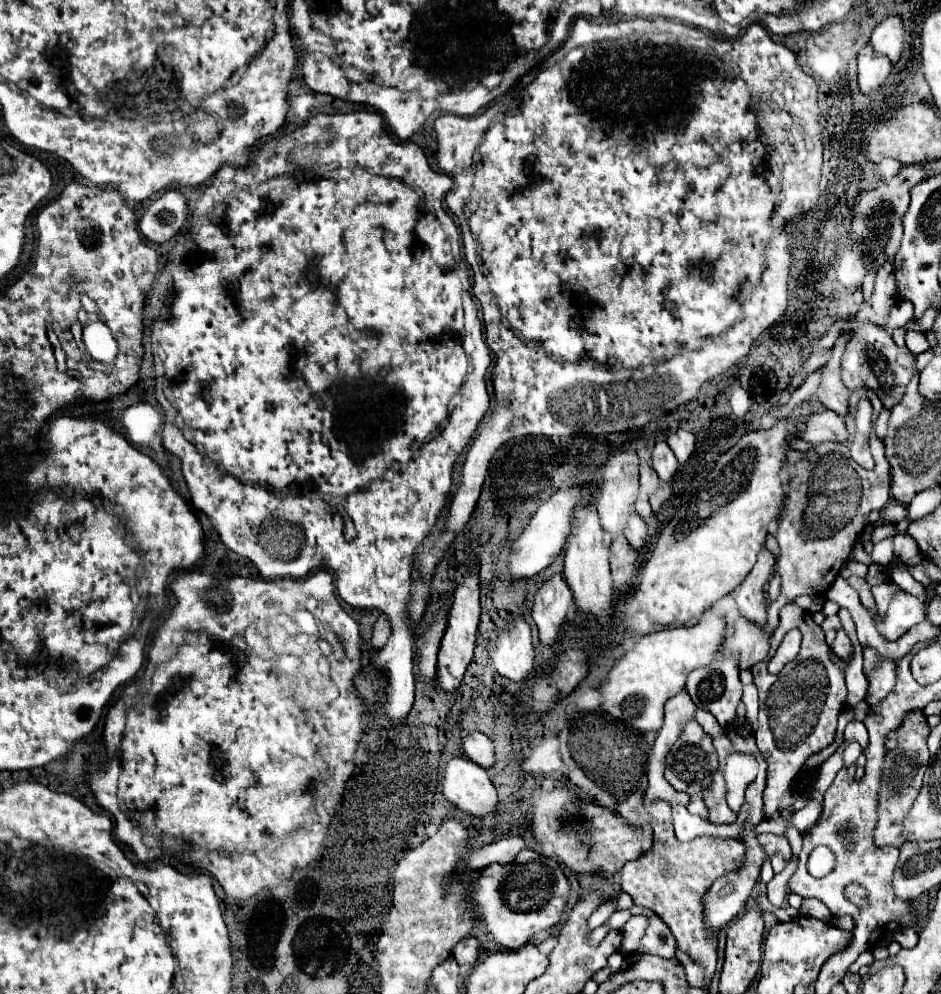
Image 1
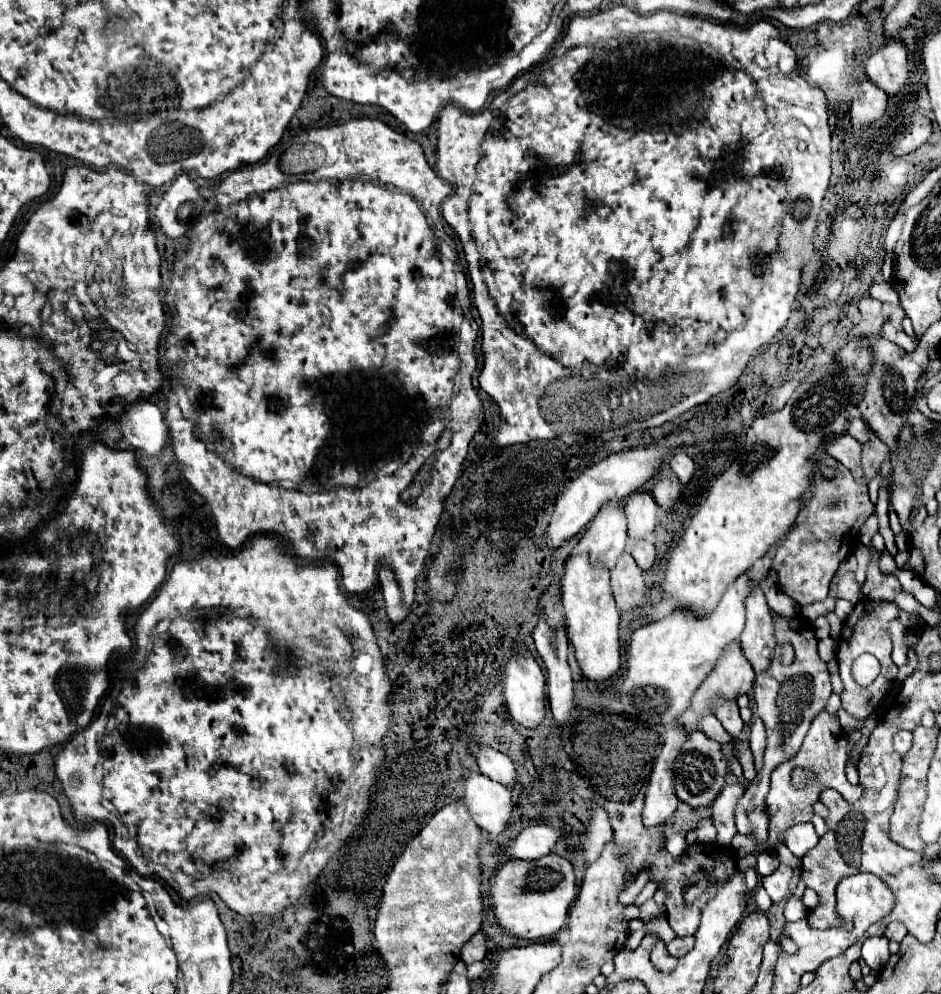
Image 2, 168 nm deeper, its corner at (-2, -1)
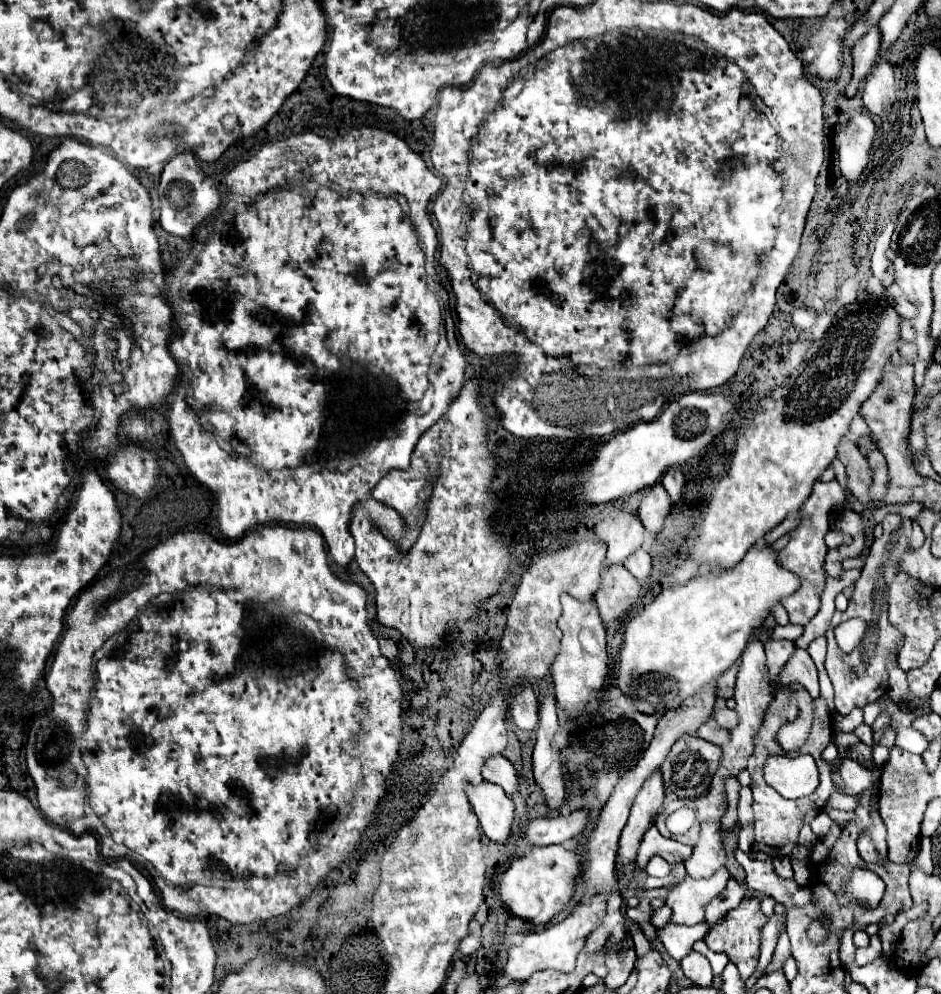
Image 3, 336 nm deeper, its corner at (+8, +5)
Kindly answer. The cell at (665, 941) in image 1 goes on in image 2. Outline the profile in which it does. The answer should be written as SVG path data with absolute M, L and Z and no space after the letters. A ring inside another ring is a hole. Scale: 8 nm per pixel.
M658 940L658 942L656 942L656 946L652 948L650 960L658 970L664 973L672 972L676 968L676 958L668 954L666 944L664 944L662 940Z

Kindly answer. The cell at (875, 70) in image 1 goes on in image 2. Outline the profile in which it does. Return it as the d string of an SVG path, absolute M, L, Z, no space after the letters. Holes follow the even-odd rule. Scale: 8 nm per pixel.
M860 70L860 88L856 90L850 106L850 118L852 118L854 130L860 132L864 124L870 124L872 120L880 118L886 110L886 102L888 102L888 96L884 94L884 90L880 90L868 78L868 74Z

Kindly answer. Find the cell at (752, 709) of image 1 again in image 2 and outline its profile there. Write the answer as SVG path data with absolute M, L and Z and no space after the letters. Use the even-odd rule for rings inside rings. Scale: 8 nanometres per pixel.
M754 718L750 726L750 746L756 758L756 772L758 772L762 768L762 754L766 748L766 732L764 732L764 724L760 718Z

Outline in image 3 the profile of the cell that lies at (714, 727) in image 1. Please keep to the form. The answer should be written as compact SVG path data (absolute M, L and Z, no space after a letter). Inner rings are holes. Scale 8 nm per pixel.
M712 718L706 720L706 722L698 728L696 736L704 738L704 740L708 740L708 742L714 742L716 746L724 746L724 744L730 740L730 732L724 730L724 728L720 728L720 726L716 724L716 720L712 720Z

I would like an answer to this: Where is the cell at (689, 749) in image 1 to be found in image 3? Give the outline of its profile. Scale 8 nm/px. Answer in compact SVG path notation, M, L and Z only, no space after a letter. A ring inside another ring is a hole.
M682 736L662 764L662 778L668 782L668 788L678 798L698 798L710 786L710 780L718 770L720 758L722 758L722 750L716 744L696 736Z

